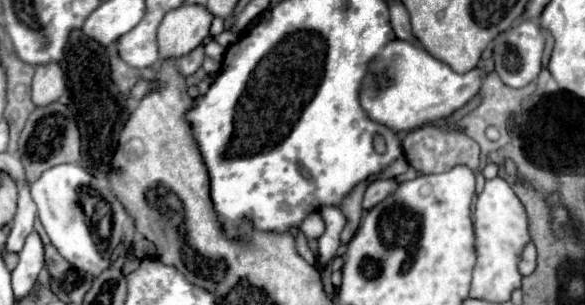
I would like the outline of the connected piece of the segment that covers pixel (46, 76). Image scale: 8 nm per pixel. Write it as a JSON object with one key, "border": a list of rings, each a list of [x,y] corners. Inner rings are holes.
{"border":[[[51,61],[45,65],[39,65],[33,77],[31,95],[35,105],[49,105],[51,101],[57,101],[65,91],[65,77],[59,67],[59,63]]]}

